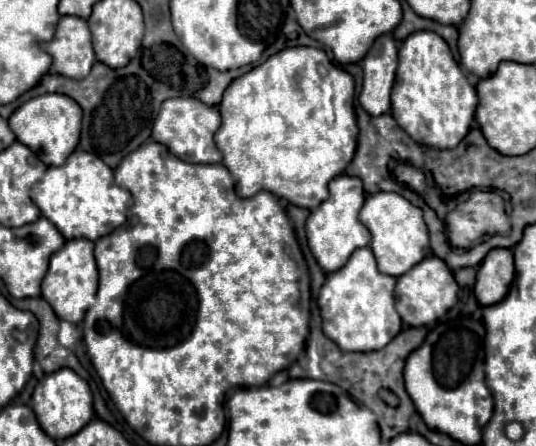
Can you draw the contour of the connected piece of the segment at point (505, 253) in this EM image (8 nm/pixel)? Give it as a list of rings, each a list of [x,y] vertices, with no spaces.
[[[507,248],[491,250],[477,270],[475,296],[481,306],[497,304],[509,292],[509,286],[515,278],[513,254]]]

